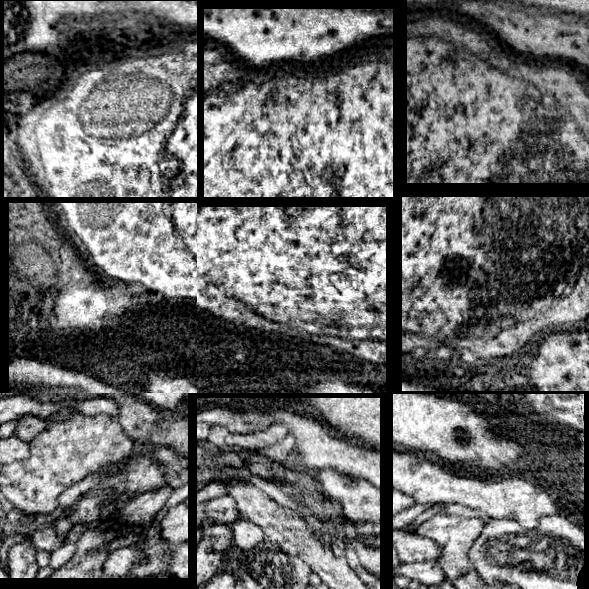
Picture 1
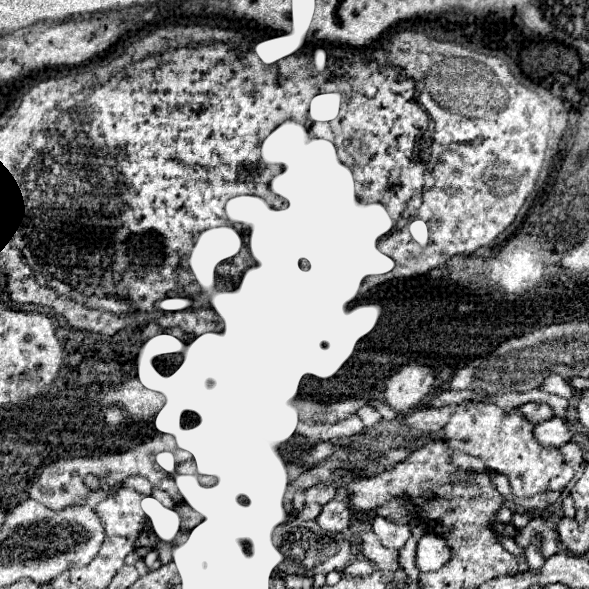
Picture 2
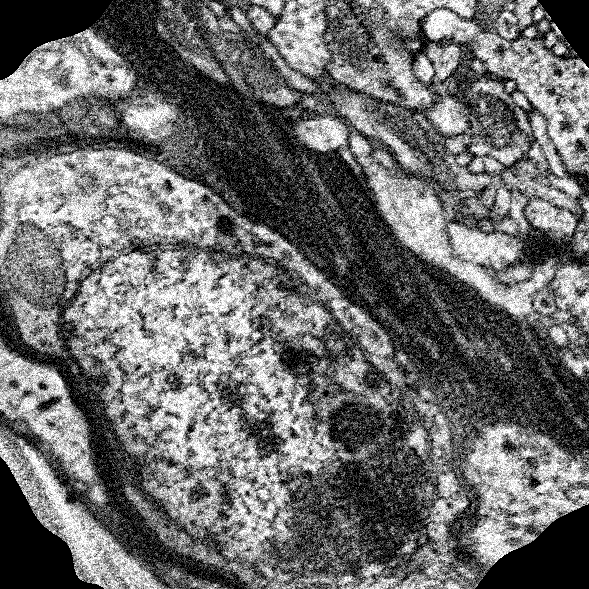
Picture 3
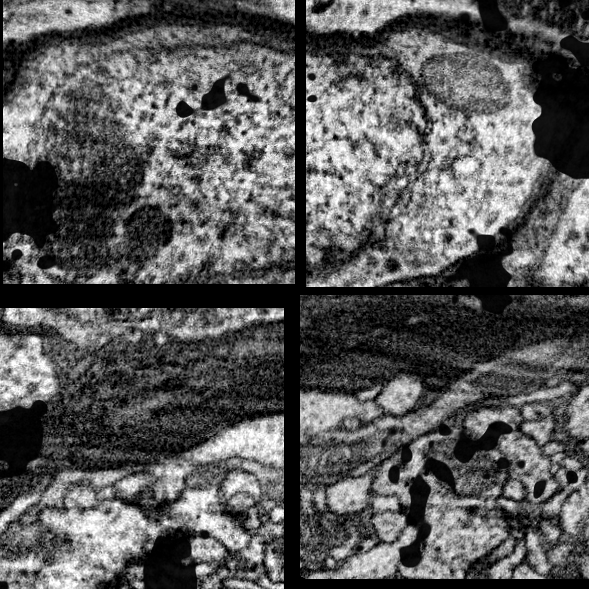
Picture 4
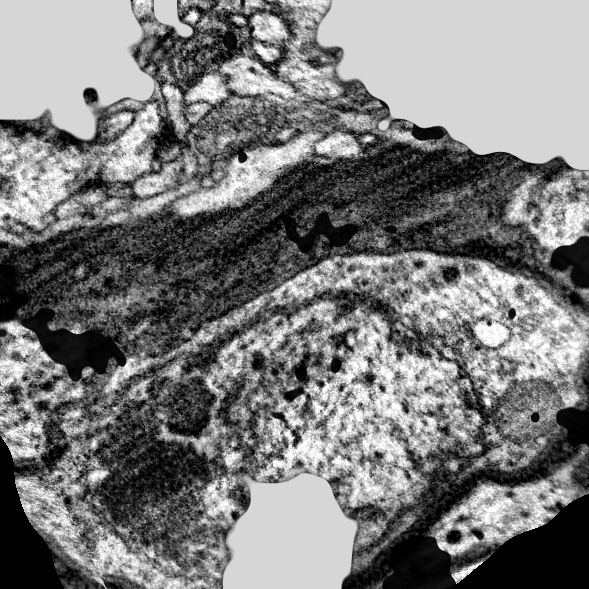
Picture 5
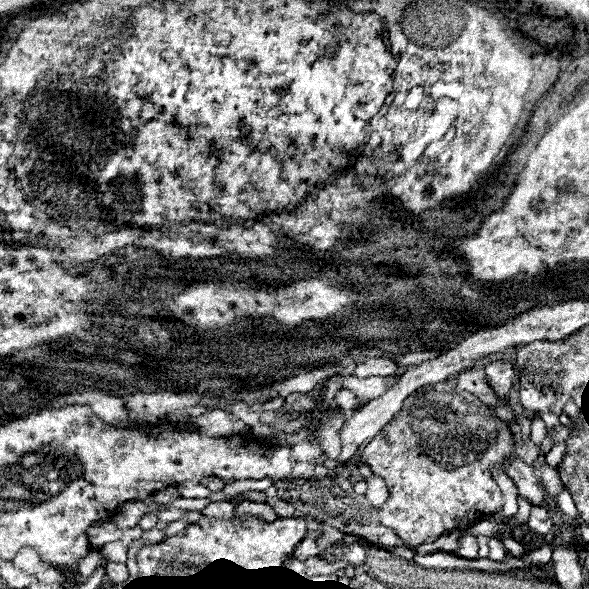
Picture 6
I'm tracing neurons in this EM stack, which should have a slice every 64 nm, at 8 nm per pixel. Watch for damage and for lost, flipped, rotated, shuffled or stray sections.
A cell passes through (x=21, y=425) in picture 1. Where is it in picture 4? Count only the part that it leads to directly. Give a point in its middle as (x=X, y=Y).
(x=535, y=411)

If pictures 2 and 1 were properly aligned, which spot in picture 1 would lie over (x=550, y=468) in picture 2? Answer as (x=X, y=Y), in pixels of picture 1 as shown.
(x=14, y=486)

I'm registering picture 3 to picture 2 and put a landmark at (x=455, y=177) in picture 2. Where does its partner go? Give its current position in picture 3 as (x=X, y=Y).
(x=114, y=219)

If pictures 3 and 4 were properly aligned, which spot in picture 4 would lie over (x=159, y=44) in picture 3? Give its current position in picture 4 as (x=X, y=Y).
(x=578, y=325)

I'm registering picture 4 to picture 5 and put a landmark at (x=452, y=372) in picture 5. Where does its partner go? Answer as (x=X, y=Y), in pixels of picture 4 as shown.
(x=408, y=143)

